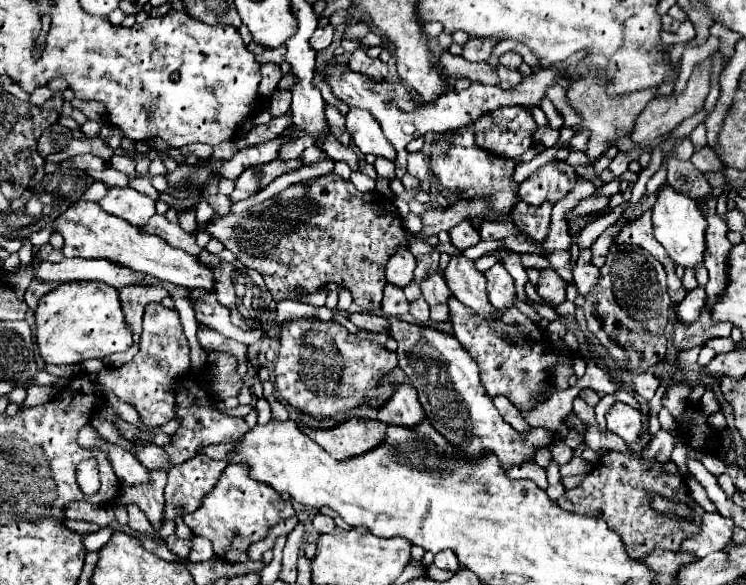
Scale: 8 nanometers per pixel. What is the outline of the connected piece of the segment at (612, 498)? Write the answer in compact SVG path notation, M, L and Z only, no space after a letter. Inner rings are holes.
M659 429L653 435L649 447L643 449L637 457L633 457L631 453L625 455L619 451L609 451L595 463L593 471L583 479L583 483L579 487L563 493L563 497L557 501L559 507L563 507L565 511L571 511L571 513L579 513L579 515L597 513L613 531L617 531L623 537L627 553L635 559L641 559L641 557L645 559L655 549L679 551L681 541L699 533L703 507L699 507L693 501L683 477L671 475L663 469L663 465L671 458L673 447L675 447L673 435L669 431ZM651 483L661 483L663 497L675 497L675 501L683 501L683 503L691 505L691 509L695 509L697 523L675 525L675 521L659 521L659 517L655 517L655 513L651 513L651 509L647 505L647 493L655 491L655 485L651 485Z

